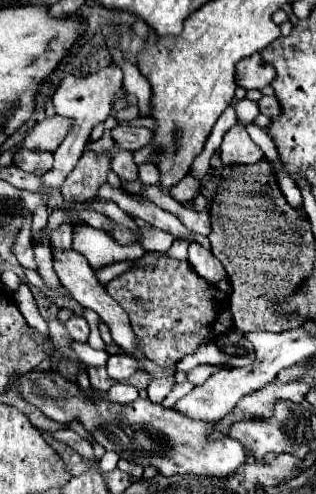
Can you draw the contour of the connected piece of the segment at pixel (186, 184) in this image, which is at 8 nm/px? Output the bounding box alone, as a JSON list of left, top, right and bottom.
[170,175,201,204]

